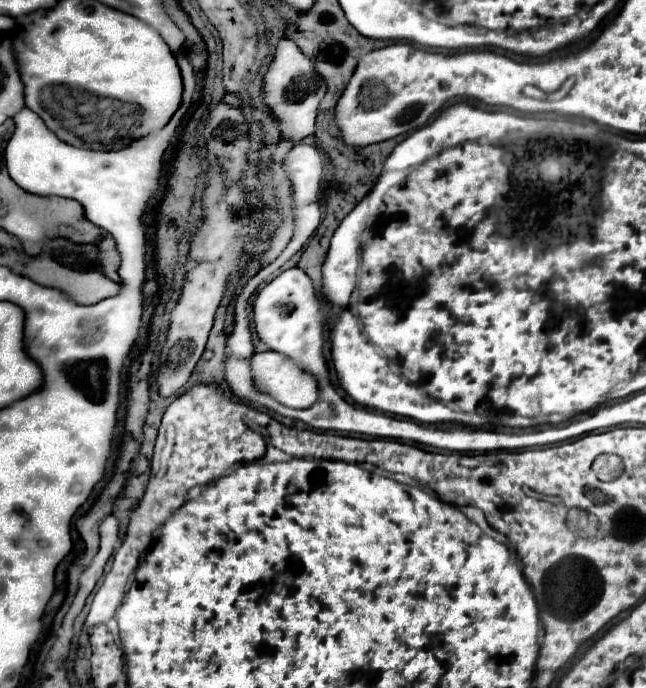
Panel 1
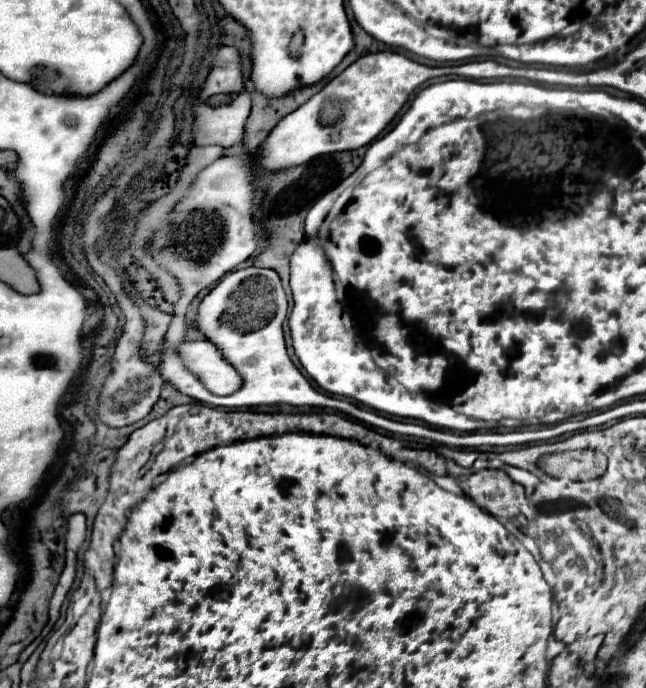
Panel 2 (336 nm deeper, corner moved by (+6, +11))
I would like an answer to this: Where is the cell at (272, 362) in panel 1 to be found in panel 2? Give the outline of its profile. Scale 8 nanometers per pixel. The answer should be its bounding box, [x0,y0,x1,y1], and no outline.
[177,341,241,395]

